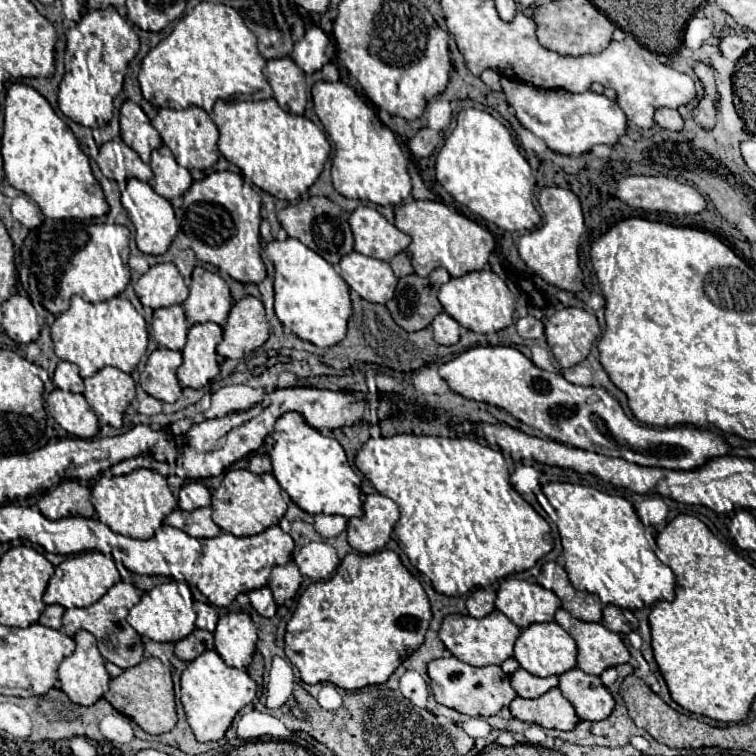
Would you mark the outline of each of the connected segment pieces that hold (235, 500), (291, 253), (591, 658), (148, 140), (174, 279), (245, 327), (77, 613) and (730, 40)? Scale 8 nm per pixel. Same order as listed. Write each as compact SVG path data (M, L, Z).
M227 470L223 484L213 494L213 520L215 524L233 536L253 536L269 526L275 526L285 510L289 498L279 486L273 474L253 474L249 470Z
M287 238L283 242L273 240L267 244L265 252L275 266L275 314L281 320L281 324L289 332L297 334L301 340L307 340L315 346L327 348L327 346L339 344L345 338L347 318L351 316L351 300L349 300L347 282L337 274L337 270L325 258L321 258L317 252L313 252L311 248L307 248L295 238Z
M565 610L555 612L555 622L577 642L577 668L599 676L605 668L629 662L629 650L619 634L597 622L583 622Z
M125 102L119 112L119 124L121 124L121 136L127 146L131 146L141 160L149 162L149 156L155 148L161 146L159 132L151 126L145 112L135 102Z
M155 264L151 266L135 284L135 294L143 306L163 308L181 304L189 295L189 288L183 282L175 264Z
M245 296L233 304L227 322L223 324L223 340L217 352L225 358L243 358L245 354L263 346L269 338L269 322L265 318L263 302Z
M117 582L101 600L97 600L95 604L87 606L87 608L69 608L65 610L63 614L63 632L67 636L75 636L77 630L87 630L91 632L95 638L97 638L97 646L99 646L99 652L105 660L117 664L119 668L129 668L129 666L135 666L143 660L143 644L141 644L141 636L135 632L135 628L129 626L129 622L125 620L127 618L127 612L129 608L133 608L139 600L139 590L133 586L133 584L127 584L127 582Z
M727 34L719 42L721 54L731 62L737 62L749 48L751 48L749 40L745 36L741 36L741 34Z

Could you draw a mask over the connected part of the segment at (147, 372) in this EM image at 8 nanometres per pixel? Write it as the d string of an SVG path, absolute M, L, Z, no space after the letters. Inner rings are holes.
M157 348L141 372L141 388L161 402L175 402L181 396L181 386L175 376L181 366L181 352L169 348Z

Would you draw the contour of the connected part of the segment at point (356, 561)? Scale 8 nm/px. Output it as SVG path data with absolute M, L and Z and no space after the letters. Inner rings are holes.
M393 550L373 554L347 554L329 580L313 582L297 602L293 618L285 630L285 654L299 670L305 684L331 682L345 690L359 690L369 684L383 684L405 658L423 642L431 622L431 606L419 580L401 564Z

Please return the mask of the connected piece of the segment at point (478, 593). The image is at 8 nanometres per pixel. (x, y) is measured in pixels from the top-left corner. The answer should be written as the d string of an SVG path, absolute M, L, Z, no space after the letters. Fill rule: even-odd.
M483 588L473 590L467 598L467 610L473 618L483 618L495 610L495 594Z

